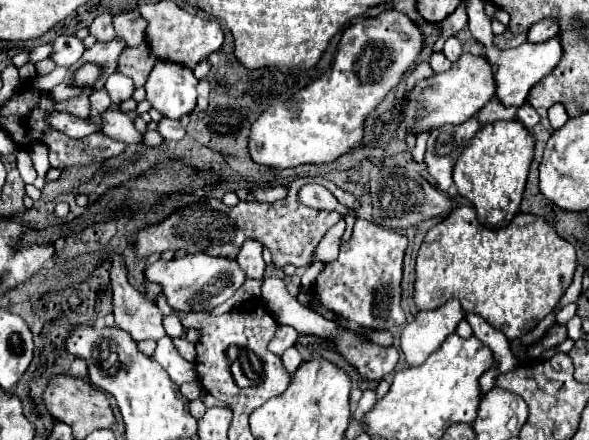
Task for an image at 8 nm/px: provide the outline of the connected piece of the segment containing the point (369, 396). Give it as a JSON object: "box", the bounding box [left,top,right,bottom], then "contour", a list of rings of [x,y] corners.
{"box":[351,389,377,421],"contour":[[[371,389],[363,391],[363,397],[361,397],[361,401],[359,401],[357,409],[355,409],[355,415],[357,415],[357,417],[351,417],[351,419],[353,419],[353,421],[361,421],[361,419],[363,419],[363,415],[373,407],[373,403],[377,403],[375,391],[371,391]]]}

